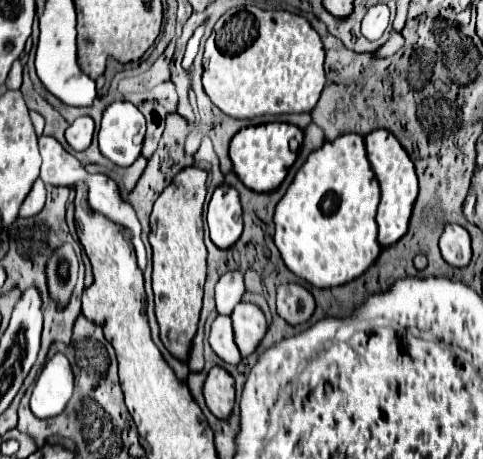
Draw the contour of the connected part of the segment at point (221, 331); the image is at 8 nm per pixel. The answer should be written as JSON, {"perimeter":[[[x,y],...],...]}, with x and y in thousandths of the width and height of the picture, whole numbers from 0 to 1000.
{"perimeter":[[[451,686],[435,712],[435,730],[431,730],[431,747],[443,760],[443,769],[476,791],[476,795],[493,795],[497,791],[497,765],[484,747],[484,725],[480,725],[480,704],[472,691]]]}

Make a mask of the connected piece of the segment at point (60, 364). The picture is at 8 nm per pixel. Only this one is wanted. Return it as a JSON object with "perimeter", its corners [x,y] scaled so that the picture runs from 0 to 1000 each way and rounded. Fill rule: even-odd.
{"perimeter":[[[116,769],[108,782],[95,786],[70,834],[62,865],[62,895],[70,900],[70,908],[104,913],[124,904],[149,861],[149,843],[153,821],[145,791],[128,769]]]}

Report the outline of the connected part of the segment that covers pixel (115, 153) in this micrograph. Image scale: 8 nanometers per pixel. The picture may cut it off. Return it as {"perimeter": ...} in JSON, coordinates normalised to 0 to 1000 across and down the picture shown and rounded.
{"perimeter":[[[240,220],[219,233],[203,285],[207,329],[244,364],[269,364],[286,342],[298,307],[302,264],[265,220]]]}

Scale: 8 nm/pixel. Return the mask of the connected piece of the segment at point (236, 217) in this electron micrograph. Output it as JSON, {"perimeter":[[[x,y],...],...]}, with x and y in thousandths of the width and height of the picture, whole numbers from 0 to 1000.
{"perimeter":[[[455,403],[431,442],[435,521],[455,542],[476,542],[501,512],[501,455],[493,416]]]}

